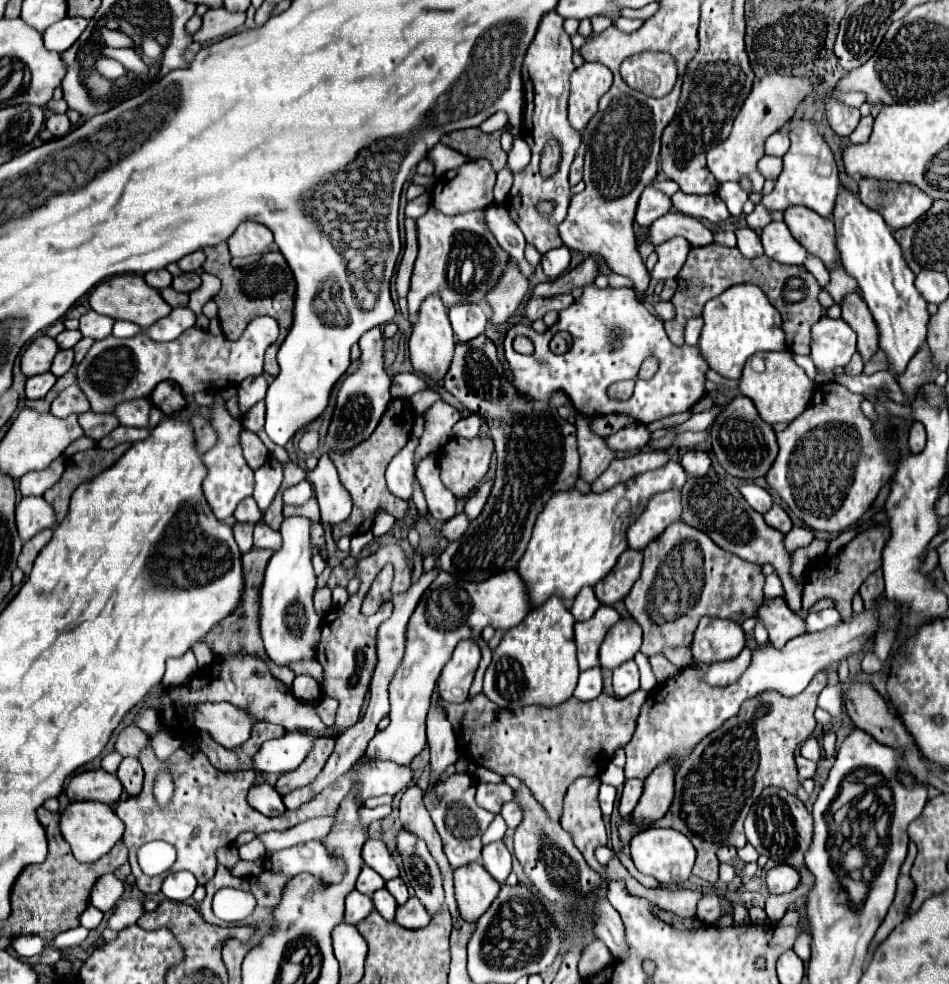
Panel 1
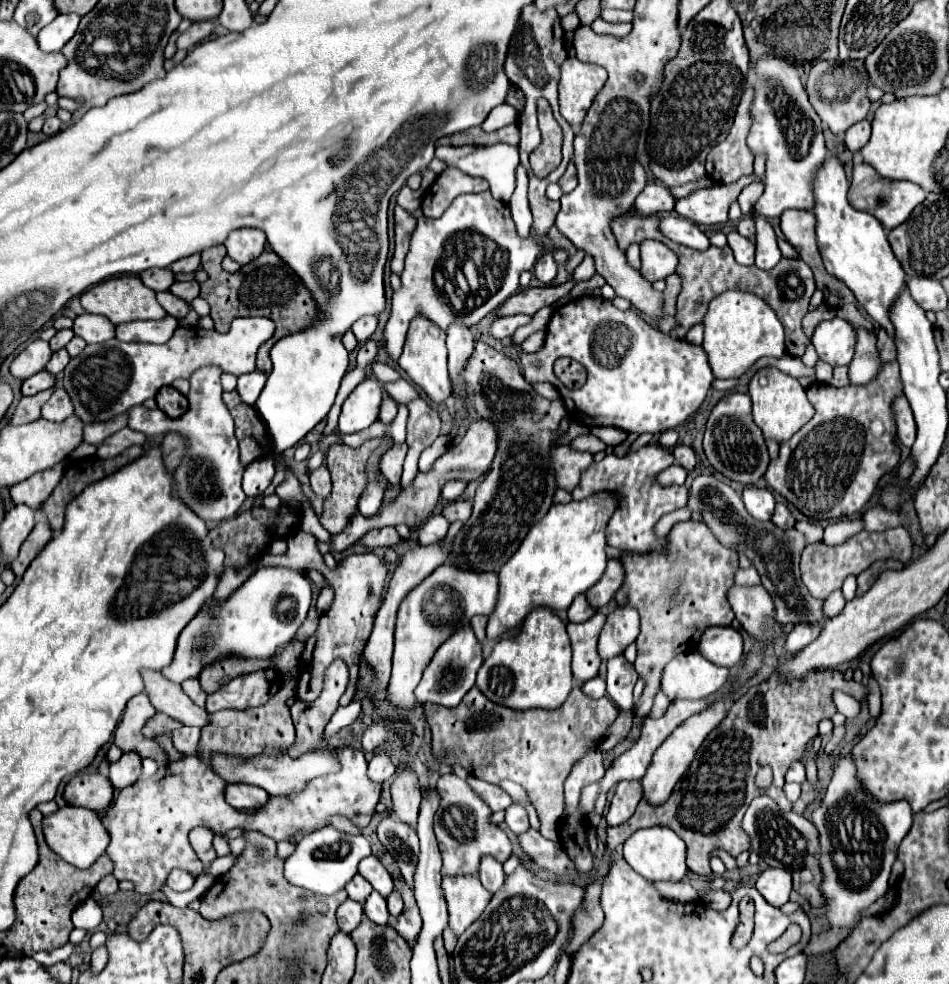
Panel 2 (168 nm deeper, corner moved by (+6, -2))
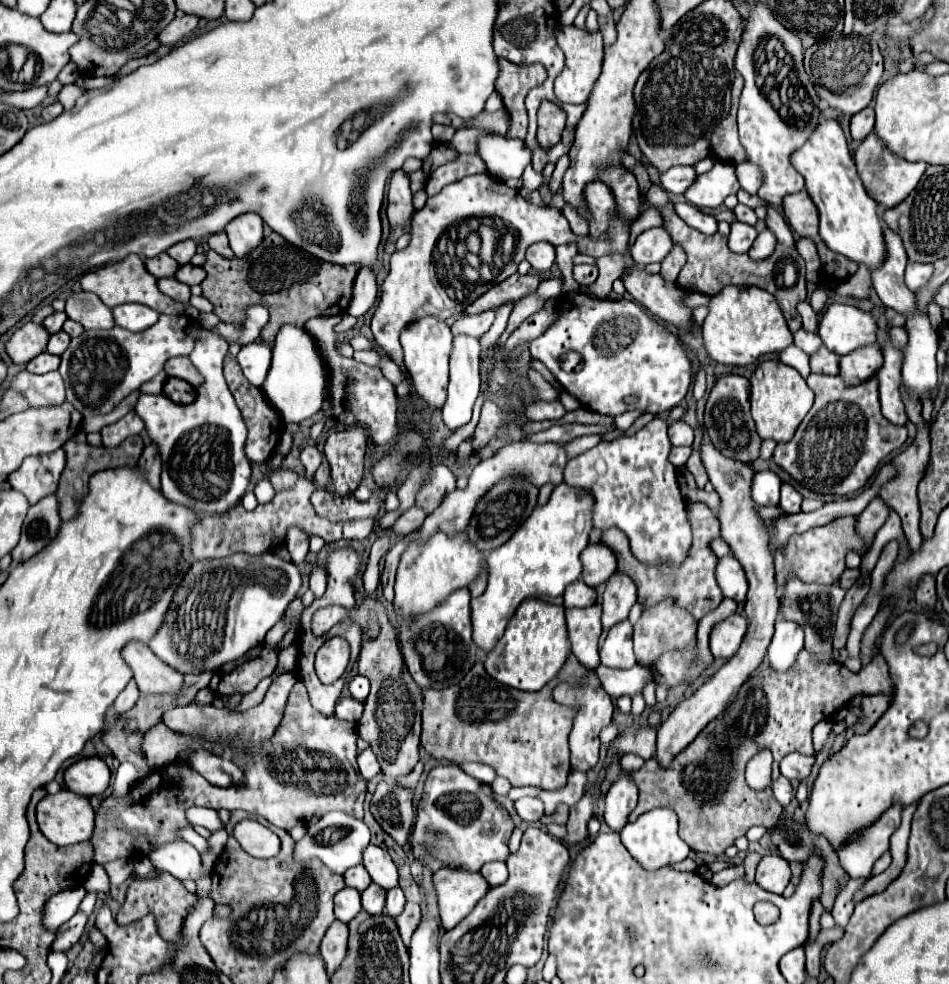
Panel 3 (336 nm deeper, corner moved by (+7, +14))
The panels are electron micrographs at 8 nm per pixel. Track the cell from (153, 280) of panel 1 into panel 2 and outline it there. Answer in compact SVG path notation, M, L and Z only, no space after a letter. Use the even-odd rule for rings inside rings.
M149 268L147 272L139 274L143 284L155 292L165 292L175 282L175 274L169 268Z

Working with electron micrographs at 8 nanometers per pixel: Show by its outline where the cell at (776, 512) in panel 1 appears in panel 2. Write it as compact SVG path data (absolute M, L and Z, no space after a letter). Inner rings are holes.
M777 504L775 514L773 514L773 524L779 526L779 528L783 528L783 530L795 526L795 518L793 518L793 514L789 512L789 508L785 504Z

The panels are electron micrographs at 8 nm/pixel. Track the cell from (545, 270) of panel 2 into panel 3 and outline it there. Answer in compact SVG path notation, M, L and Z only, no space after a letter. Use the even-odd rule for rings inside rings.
M538 242L538 244L532 244L526 252L526 260L532 264L532 268L536 272L546 272L552 264L554 264L554 246L552 244L546 244L546 242Z

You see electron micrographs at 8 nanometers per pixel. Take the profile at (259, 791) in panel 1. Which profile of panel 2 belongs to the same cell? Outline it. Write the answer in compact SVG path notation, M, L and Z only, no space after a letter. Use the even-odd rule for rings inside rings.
M229 784L225 788L225 800L229 806L237 810L257 810L257 808L263 808L263 804L267 804L269 794L257 786Z

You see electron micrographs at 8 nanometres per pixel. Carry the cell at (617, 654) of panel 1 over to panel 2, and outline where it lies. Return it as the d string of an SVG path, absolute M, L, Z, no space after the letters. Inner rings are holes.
M619 606L609 616L599 636L599 656L609 660L623 650L637 638L639 634L639 614L633 606Z

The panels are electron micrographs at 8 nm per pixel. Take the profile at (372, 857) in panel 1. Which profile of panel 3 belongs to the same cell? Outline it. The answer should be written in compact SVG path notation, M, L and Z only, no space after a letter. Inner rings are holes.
M366 846L364 848L364 868L368 870L372 882L380 884L384 890L390 890L394 886L398 886L398 872L396 872L396 864L392 862L390 854L380 848L380 846Z

